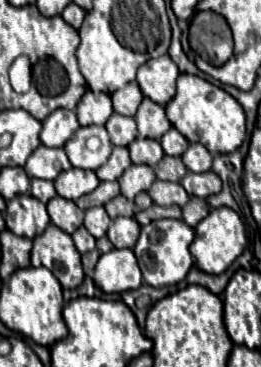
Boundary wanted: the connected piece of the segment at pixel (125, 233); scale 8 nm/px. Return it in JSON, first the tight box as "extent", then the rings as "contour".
{"extent":[107,218,141,248],"contour":[[[119,218],[113,220],[113,224],[109,226],[107,238],[113,242],[115,248],[133,248],[135,240],[139,238],[139,230],[141,226],[135,218]]]}

